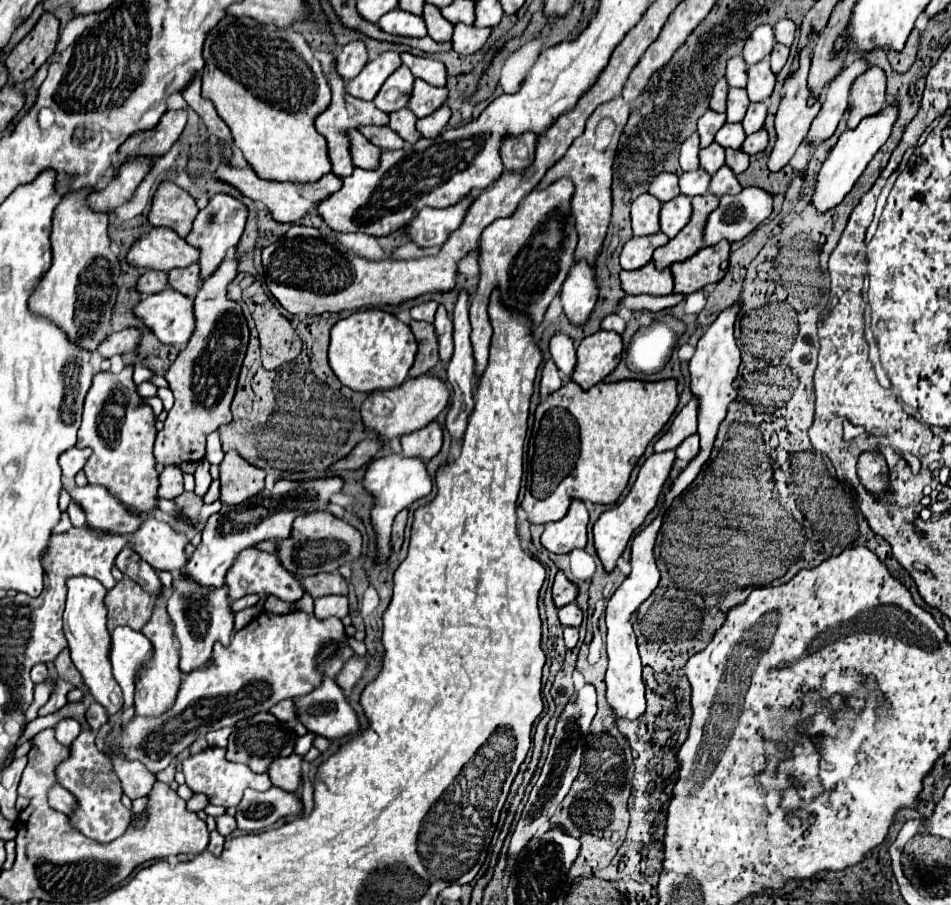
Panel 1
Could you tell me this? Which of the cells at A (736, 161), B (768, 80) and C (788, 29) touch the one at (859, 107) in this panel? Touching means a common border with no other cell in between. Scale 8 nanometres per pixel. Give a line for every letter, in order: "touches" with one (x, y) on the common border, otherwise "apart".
A: apart
B: apart
C: apart

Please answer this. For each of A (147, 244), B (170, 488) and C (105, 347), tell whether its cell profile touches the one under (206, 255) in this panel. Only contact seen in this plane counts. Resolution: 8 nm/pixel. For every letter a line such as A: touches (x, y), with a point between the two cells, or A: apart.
A: touches (192, 247)
B: apart
C: apart

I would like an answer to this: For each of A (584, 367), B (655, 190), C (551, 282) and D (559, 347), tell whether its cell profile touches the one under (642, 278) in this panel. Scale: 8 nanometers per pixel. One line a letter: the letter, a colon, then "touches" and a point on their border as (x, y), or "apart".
A: apart
B: apart
C: apart
D: apart

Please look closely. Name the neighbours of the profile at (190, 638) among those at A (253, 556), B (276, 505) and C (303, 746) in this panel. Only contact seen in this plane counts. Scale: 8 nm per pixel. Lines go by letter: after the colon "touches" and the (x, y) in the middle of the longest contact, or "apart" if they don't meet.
A: touches (227, 593)
B: touches (197, 585)
C: apart

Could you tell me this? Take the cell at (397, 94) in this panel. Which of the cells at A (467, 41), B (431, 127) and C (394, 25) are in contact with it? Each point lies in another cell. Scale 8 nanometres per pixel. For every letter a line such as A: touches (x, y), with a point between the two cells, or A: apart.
A: apart
B: apart
C: apart

